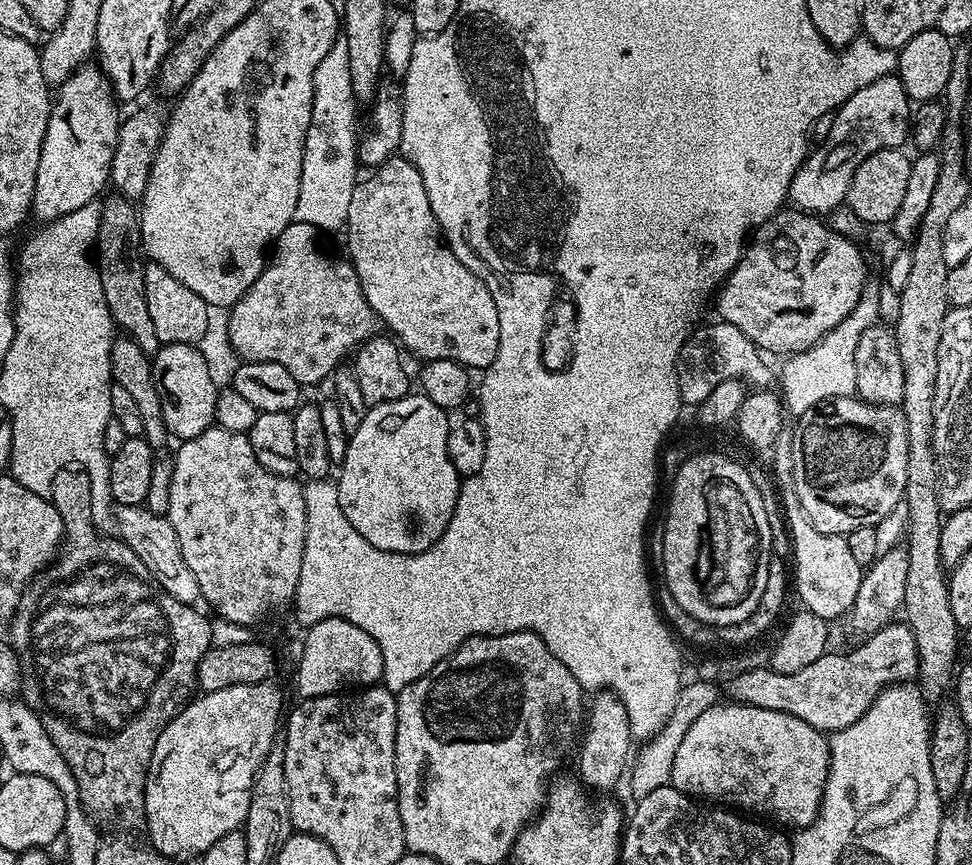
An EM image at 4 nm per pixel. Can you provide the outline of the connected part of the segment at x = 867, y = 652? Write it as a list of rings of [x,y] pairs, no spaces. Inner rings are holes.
[[[893,622],[863,639],[857,648],[852,648],[849,652],[829,650],[822,658],[818,658],[818,662],[810,662],[810,666],[805,666],[803,670],[794,670],[794,674],[778,674],[771,667],[750,669],[729,680],[726,689],[732,695],[729,697],[737,704],[749,704],[766,710],[782,710],[794,714],[796,718],[802,718],[802,722],[810,722],[810,726],[814,726],[819,732],[831,734],[858,722],[858,718],[862,718],[862,714],[870,710],[880,692],[893,684],[911,681],[917,675],[919,666],[918,646],[914,642],[914,634],[907,623]]]

